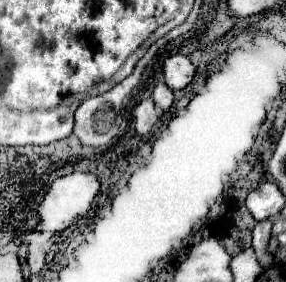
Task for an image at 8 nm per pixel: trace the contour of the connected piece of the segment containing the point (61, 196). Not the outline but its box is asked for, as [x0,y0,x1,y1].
[40,173,100,231]

